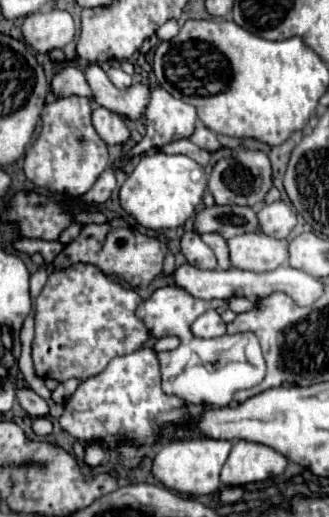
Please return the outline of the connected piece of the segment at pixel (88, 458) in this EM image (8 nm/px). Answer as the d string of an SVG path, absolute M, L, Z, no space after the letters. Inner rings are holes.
M87 442L87 446L85 446L85 456L83 456L85 464L89 464L89 466L99 466L101 460L103 460L103 456L105 456L105 450L101 448L99 442Z

